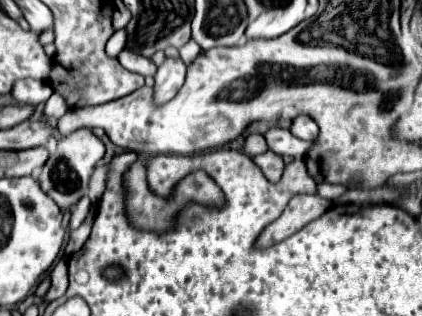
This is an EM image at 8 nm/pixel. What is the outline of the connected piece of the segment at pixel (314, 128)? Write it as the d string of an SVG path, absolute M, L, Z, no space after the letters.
M300 115L300 117L296 117L294 121L292 121L292 129L290 129L296 137L300 137L300 139L306 139L306 141L312 141L312 139L316 139L318 137L318 125L310 119L310 117L304 117L304 115Z

